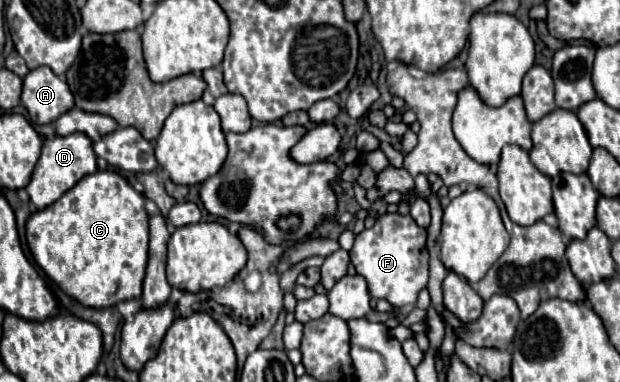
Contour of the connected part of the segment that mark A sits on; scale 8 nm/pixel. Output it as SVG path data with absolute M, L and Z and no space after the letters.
M37 67L23 77L21 103L27 107L33 123L53 123L73 107L73 93L65 79L47 67Z

